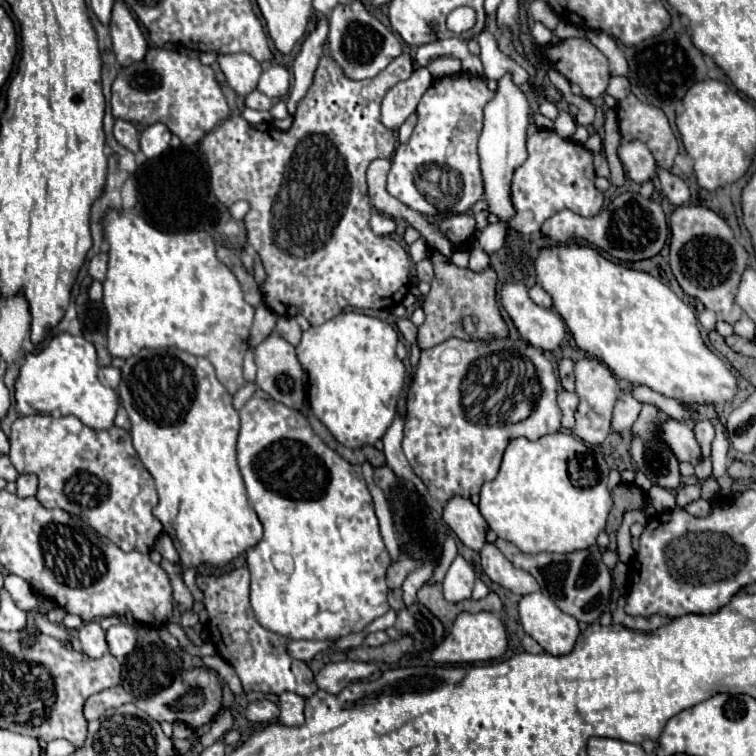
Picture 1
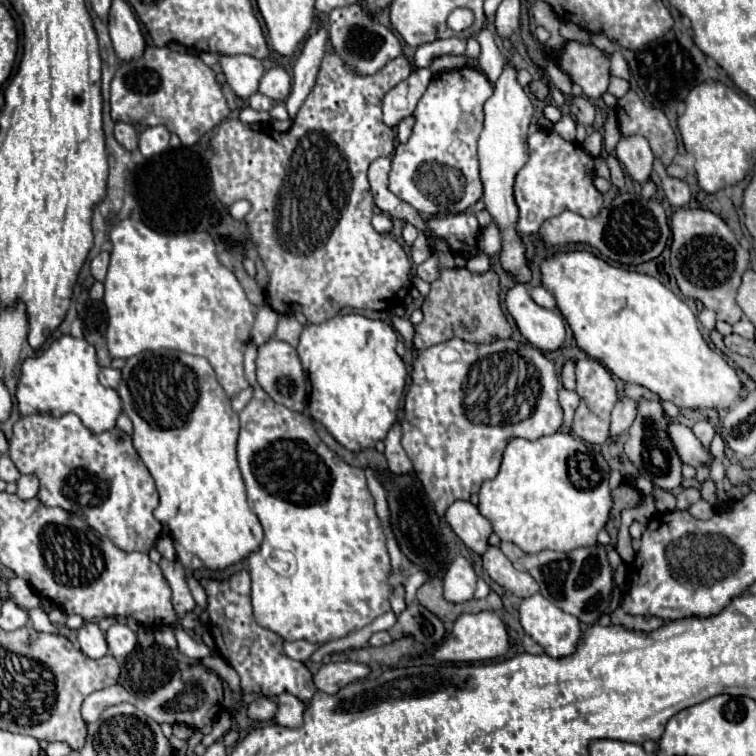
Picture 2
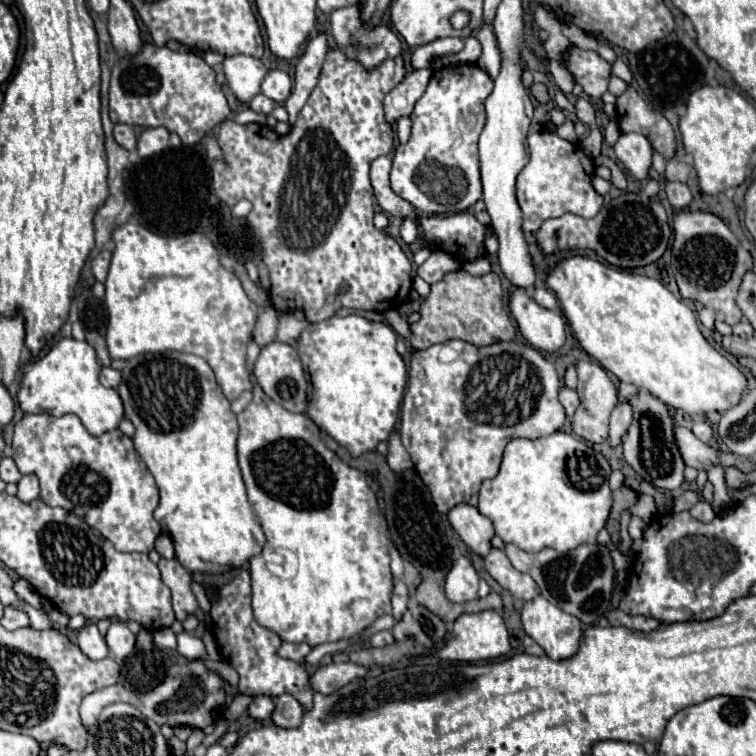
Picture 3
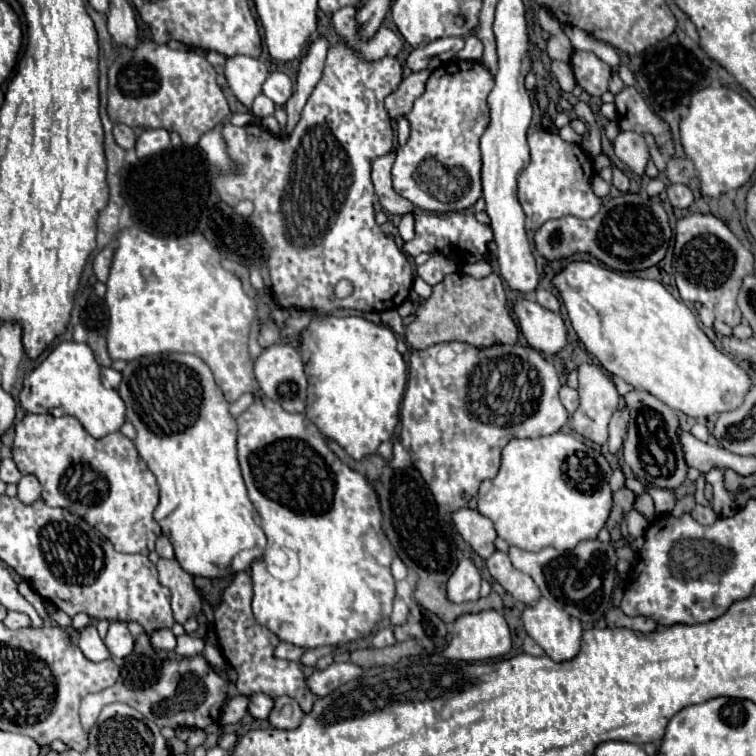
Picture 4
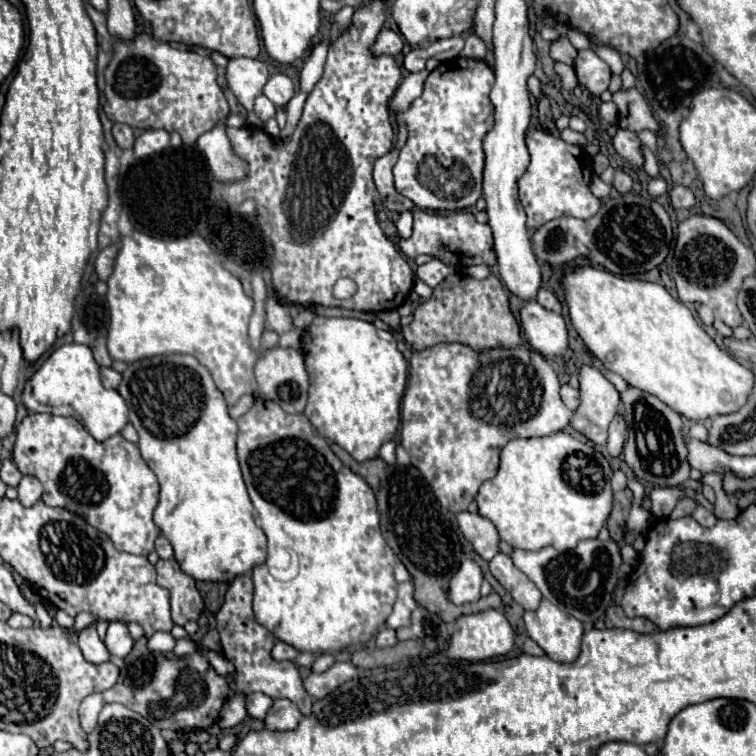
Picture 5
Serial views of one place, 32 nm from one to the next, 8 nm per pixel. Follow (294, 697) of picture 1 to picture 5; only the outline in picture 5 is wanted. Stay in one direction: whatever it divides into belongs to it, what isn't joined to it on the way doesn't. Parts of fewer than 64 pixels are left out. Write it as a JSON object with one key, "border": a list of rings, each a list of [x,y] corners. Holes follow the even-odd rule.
{"border":[[[278,698],[274,700],[274,706],[266,716],[266,728],[268,730],[294,730],[300,718],[302,714],[292,700]]]}

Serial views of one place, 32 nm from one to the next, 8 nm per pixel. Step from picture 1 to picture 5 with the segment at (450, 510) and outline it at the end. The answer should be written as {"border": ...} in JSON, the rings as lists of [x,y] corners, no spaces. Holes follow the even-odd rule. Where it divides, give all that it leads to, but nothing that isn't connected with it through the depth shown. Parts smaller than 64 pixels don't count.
{"border":[[[464,510],[464,512],[456,514],[456,522],[458,522],[464,538],[474,546],[474,550],[484,560],[490,560],[492,556],[496,556],[500,552],[498,550],[498,538],[500,536],[488,518]]]}

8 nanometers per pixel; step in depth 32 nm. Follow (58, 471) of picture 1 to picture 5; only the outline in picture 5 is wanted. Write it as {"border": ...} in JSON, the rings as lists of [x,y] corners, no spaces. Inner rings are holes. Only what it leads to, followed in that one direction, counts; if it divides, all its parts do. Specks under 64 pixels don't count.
{"border":[[[28,414],[16,426],[16,442],[12,458],[22,474],[36,476],[42,482],[44,486],[42,500],[48,506],[60,506],[82,516],[90,526],[104,532],[120,552],[148,556],[154,550],[154,540],[160,536],[160,528],[152,520],[152,512],[158,504],[158,482],[154,472],[142,460],[136,444],[122,438],[122,434],[114,434],[108,440],[98,442],[72,416]],[[68,464],[70,464],[70,474],[64,474]]]}

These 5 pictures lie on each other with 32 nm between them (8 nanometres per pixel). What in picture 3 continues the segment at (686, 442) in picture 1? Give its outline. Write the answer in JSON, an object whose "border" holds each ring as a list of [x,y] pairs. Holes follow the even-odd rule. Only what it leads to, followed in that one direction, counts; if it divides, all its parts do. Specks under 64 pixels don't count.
{"border":[[[674,426],[674,438],[676,438],[676,446],[684,458],[686,466],[692,466],[696,470],[708,470],[712,464],[722,464],[722,466],[736,466],[740,470],[750,470],[750,462],[736,458],[734,454],[728,452],[716,452],[712,446],[702,444],[692,430],[684,428],[684,426]]]}

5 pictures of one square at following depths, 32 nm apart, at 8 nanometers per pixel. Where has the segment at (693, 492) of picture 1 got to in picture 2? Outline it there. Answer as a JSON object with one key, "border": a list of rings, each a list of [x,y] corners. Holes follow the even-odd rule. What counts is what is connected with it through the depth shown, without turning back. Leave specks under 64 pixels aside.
{"border":[[[682,488],[680,494],[676,496],[676,500],[678,500],[676,508],[678,510],[686,510],[692,502],[698,502],[700,500],[700,490],[698,488]]]}

